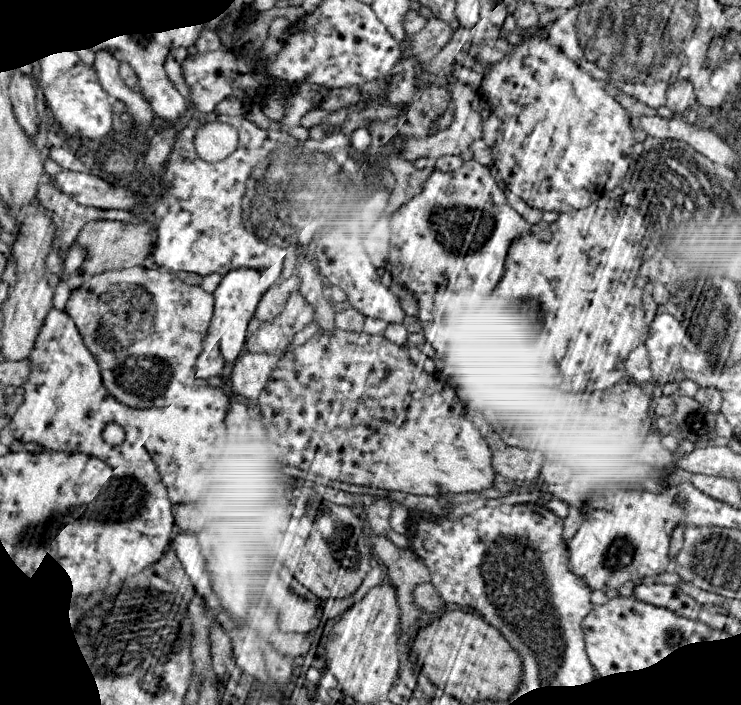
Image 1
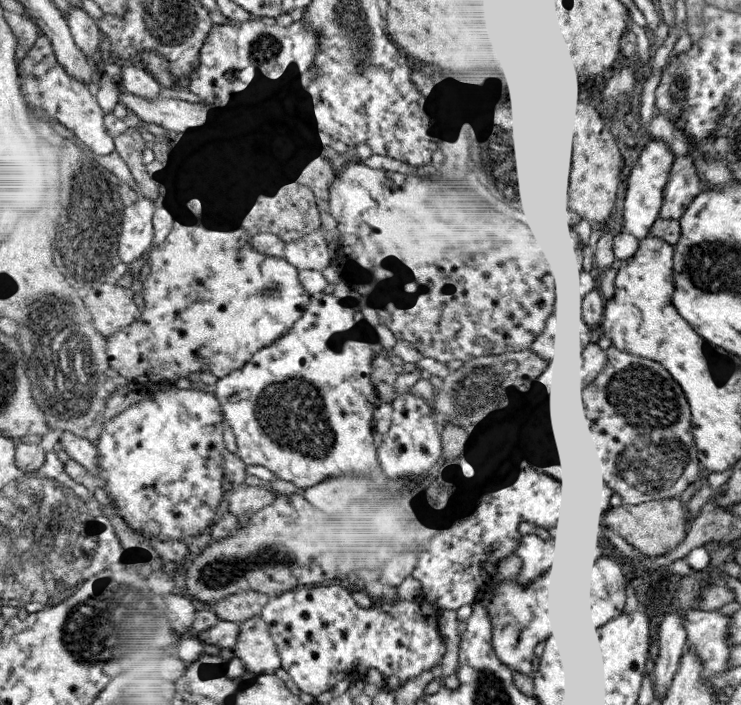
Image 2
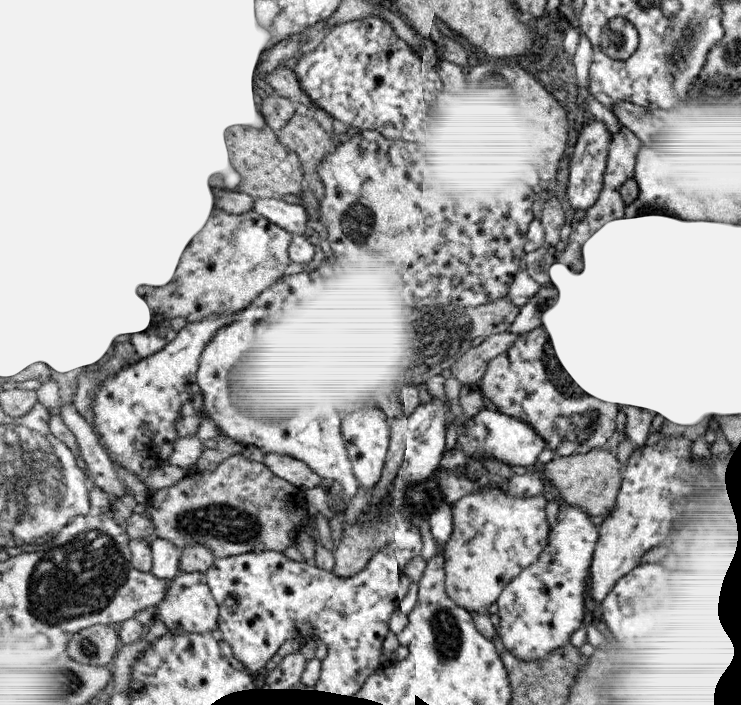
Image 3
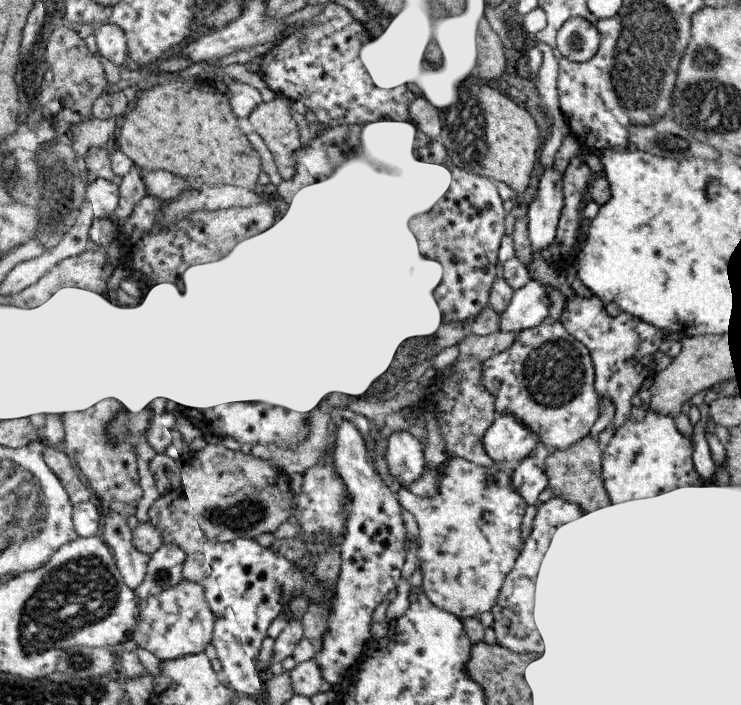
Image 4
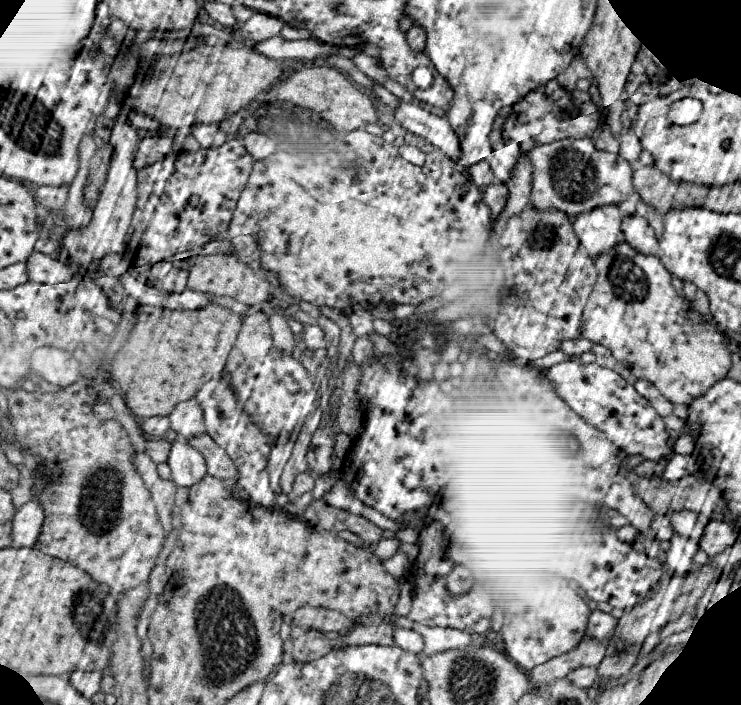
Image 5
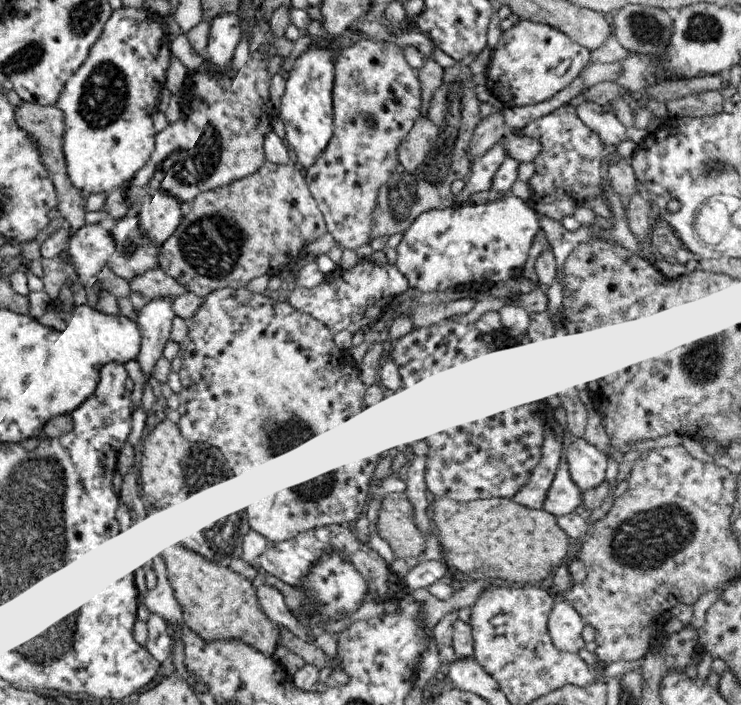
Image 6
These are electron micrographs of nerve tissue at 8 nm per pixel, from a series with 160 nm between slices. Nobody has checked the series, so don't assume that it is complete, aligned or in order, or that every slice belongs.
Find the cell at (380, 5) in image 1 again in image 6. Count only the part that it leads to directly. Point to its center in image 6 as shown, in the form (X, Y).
(529, 63)

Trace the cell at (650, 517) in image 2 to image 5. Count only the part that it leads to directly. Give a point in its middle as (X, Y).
(661, 193)

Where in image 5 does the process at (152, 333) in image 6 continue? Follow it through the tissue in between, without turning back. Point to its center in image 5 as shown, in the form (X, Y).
(413, 117)

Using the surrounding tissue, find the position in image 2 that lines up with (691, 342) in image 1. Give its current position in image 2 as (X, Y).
(107, 224)

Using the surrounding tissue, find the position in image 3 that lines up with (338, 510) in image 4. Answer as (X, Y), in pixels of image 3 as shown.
(353, 525)

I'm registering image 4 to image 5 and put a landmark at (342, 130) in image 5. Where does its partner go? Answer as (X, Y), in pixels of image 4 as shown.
(486, 176)

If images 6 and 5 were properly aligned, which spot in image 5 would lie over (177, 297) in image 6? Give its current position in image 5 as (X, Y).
(507, 191)

